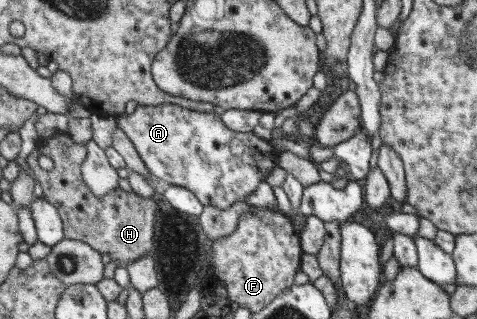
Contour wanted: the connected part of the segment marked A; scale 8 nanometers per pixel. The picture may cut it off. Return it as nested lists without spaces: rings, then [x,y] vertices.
[[[160,104],[158,106],[138,105],[133,114],[127,115],[124,113],[120,116],[116,116],[116,122],[118,129],[124,131],[125,134],[128,135],[128,138],[134,143],[140,158],[144,161],[146,168],[151,172],[155,179],[160,180],[164,185],[183,186],[184,188],[187,188],[200,199],[200,202],[204,206],[211,204],[220,210],[224,210],[225,208],[230,208],[235,202],[247,200],[247,198],[258,188],[261,180],[266,178],[266,174],[272,172],[272,170],[279,164],[278,160],[280,154],[278,154],[277,150],[273,148],[269,141],[254,135],[252,131],[243,133],[228,128],[222,122],[220,116],[215,113],[196,112],[196,110],[180,108],[180,106],[176,106],[176,104]]]

